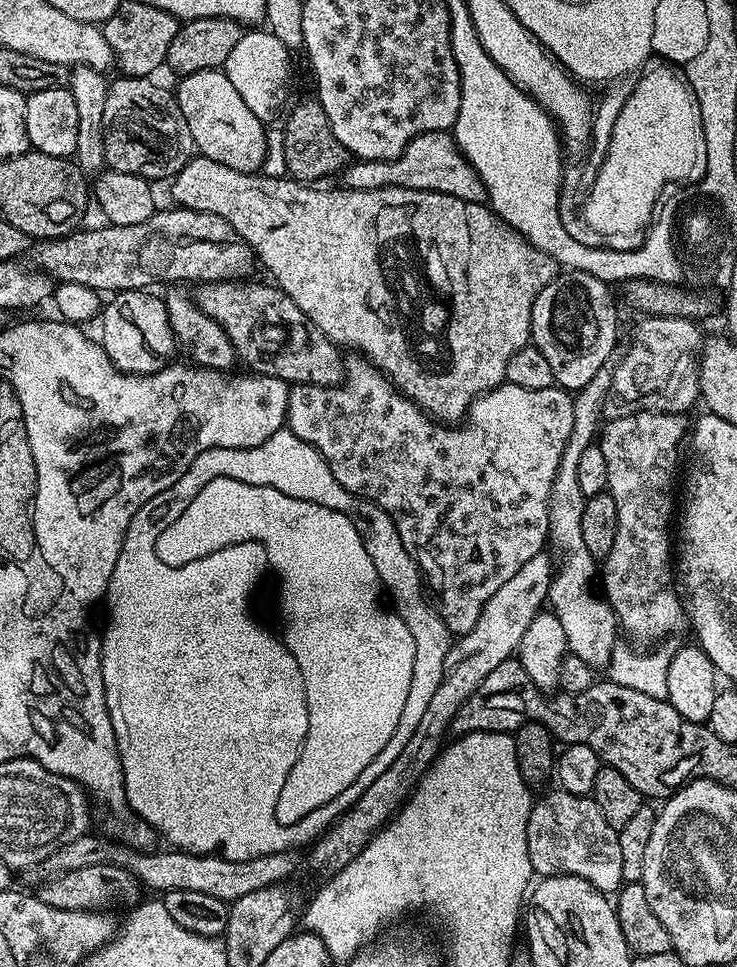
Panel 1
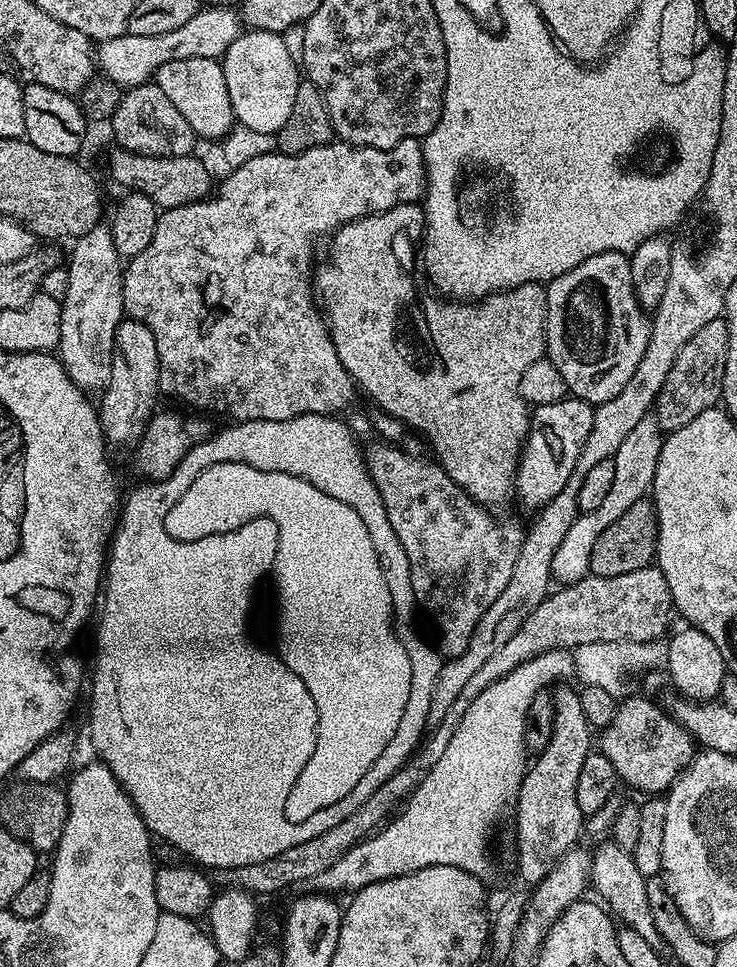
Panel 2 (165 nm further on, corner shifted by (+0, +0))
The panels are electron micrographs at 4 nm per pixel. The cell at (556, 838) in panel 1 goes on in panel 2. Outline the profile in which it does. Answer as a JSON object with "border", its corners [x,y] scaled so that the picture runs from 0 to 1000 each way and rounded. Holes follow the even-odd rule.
{"border":[[[829,871],[814,873],[809,878],[805,876],[801,882],[803,895],[799,898],[798,909],[802,921],[806,920],[815,927],[813,930],[843,957],[859,960],[868,969],[877,970],[877,974],[882,974],[885,980],[900,981],[898,966],[893,966],[893,962],[889,961],[887,949],[882,946],[882,935],[877,933],[877,907],[866,904],[866,896],[860,896],[858,883]]]}

